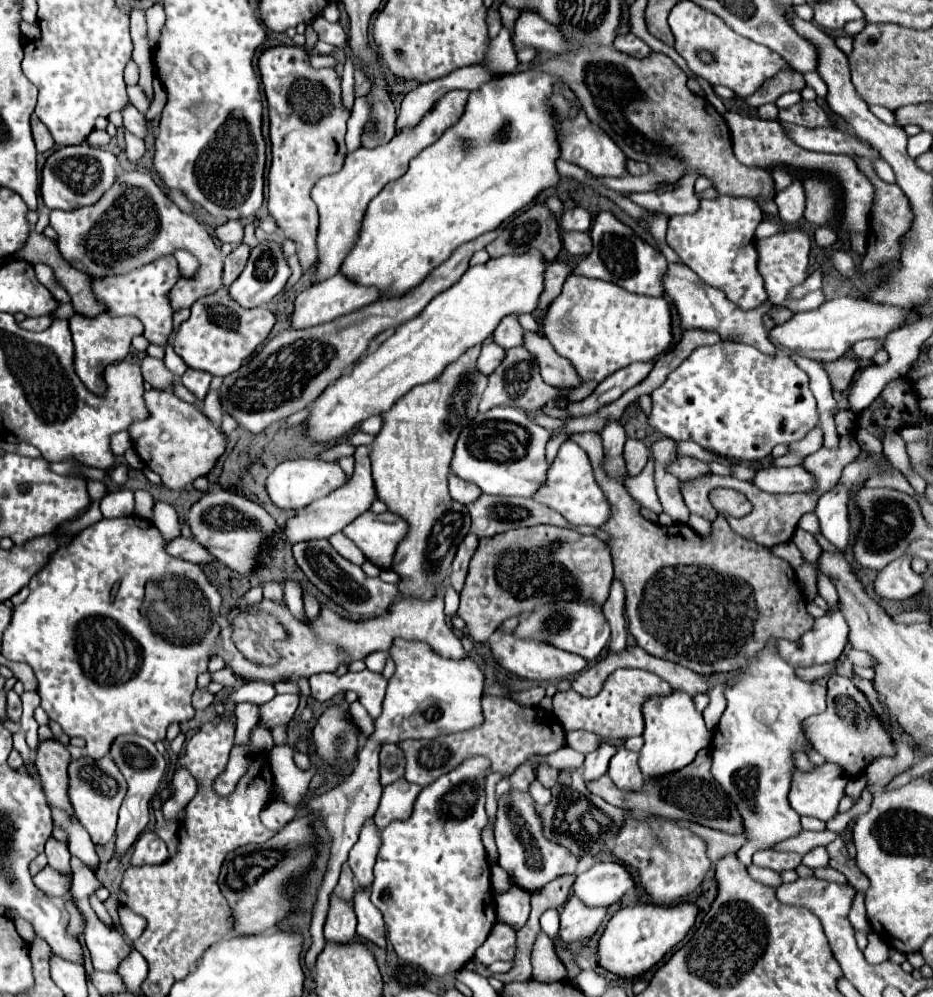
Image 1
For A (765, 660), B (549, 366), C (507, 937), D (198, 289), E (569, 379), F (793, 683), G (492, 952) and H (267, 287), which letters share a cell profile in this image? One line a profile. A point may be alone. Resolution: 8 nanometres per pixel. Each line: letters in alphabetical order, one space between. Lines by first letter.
A F
B E
C G
D
H

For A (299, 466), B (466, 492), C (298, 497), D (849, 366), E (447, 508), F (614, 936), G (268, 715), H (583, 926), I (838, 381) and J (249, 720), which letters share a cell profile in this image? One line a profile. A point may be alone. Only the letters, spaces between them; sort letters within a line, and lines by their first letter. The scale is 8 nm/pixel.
A C
B
D I
E
F
G
H
J

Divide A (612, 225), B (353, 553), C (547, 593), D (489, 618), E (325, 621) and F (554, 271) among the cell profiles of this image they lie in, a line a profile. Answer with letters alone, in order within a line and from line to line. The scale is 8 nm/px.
A
B
C D
E
F

